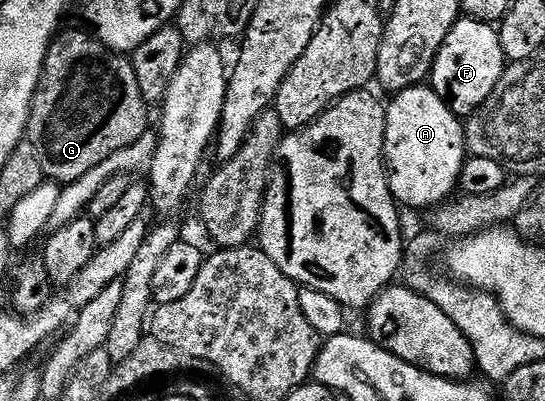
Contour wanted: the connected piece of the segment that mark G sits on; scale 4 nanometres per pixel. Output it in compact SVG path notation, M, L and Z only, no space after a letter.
M88 31L65 32L53 37L47 50L41 81L33 95L29 111L27 140L39 150L41 165L46 177L64 186L83 178L89 170L106 162L117 151L146 139L149 128L150 105L146 104L133 73L130 57L108 51L100 40Z

